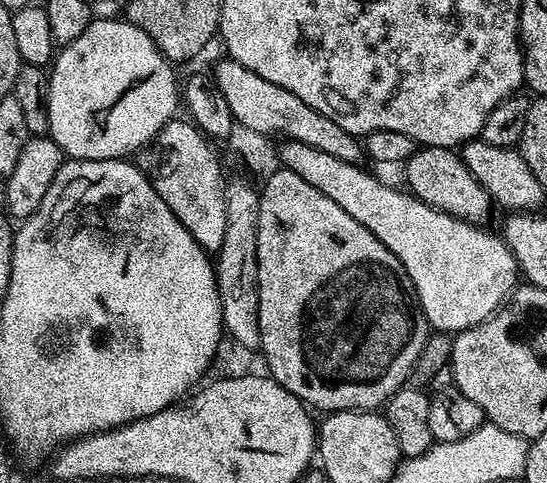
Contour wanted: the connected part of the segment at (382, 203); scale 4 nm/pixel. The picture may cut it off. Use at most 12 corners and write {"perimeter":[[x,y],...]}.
{"perimeter":[[283,141],[285,169],[360,220],[431,331],[491,318],[519,285],[497,233],[361,165]]}

